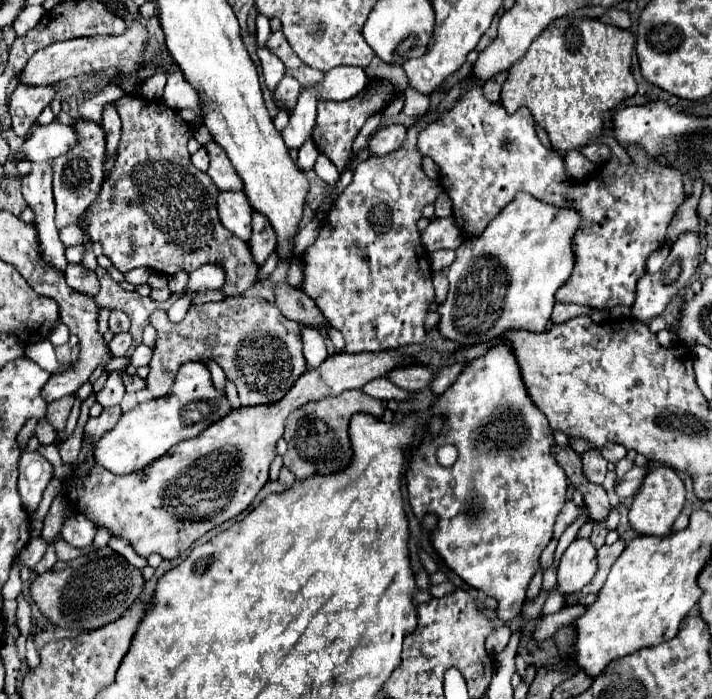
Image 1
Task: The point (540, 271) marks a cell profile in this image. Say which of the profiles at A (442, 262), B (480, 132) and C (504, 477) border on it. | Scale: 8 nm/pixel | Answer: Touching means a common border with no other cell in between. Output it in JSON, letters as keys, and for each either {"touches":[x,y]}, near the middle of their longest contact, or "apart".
{"A":{"touches":[453,260]},"B":{"touches":[551,204]},"C":{"touches":[498,336]}}

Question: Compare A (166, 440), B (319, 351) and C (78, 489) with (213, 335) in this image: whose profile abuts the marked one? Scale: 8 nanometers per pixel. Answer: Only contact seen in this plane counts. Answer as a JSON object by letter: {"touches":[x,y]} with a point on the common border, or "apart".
{"A":{"touches":[175,375]},"B":{"touches":[301,347]},"C":{"touches":[280,398]}}

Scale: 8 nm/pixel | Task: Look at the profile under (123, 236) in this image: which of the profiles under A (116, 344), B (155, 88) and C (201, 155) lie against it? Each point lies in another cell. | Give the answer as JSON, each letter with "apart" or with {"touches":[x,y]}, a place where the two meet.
{"A":"apart","B":{"touches":[149,100]},"C":{"touches":[195,166]}}

